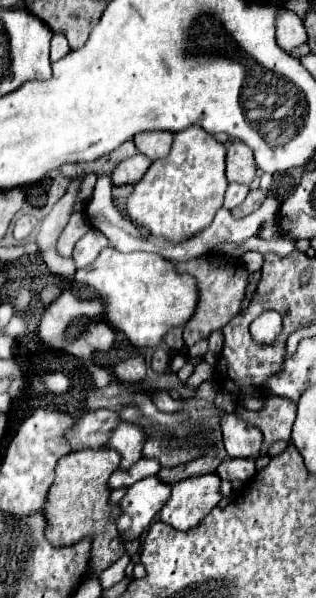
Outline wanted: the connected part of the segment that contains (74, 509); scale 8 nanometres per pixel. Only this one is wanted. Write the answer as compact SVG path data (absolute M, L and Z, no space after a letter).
M109 448L99 450L77 450L63 456L55 468L55 480L47 492L43 504L45 516L45 538L53 546L71 546L83 538L91 538L91 558L89 558L89 576L99 576L111 564L115 564L123 554L123 540L113 524L113 514L117 506L109 504L109 490L105 486L111 472L119 466L119 454Z

